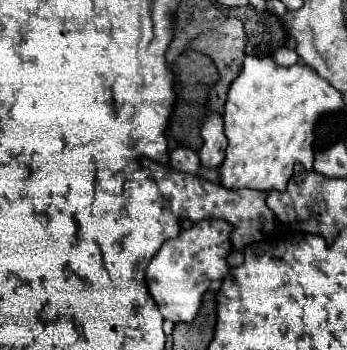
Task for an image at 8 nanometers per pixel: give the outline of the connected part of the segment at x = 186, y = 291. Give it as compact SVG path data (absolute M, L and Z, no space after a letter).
M198 222L192 228L182 230L178 238L166 240L164 246L156 252L146 268L146 284L166 320L172 320L174 324L194 322L202 306L204 292L210 288L212 282L222 280L230 272L226 258L232 252L232 232L234 226L230 226L228 222Z

